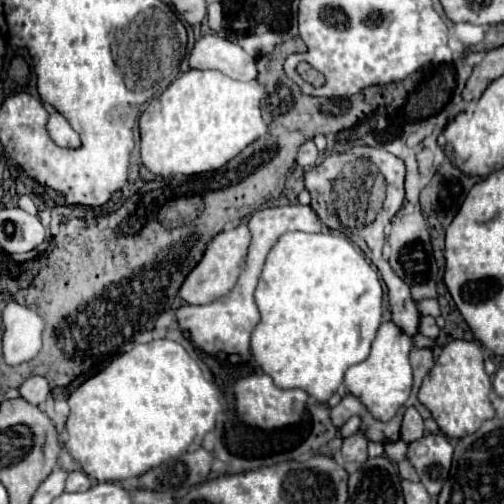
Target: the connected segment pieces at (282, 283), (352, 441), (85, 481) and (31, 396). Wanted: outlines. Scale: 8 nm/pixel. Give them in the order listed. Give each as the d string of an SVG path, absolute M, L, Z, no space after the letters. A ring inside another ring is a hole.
M294 231L294 233L282 235L280 241L276 243L276 247L272 247L272 251L268 253L268 259L266 259L262 277L258 281L254 299L256 299L256 305L258 305L260 315L262 315L262 321L258 323L258 327L252 333L252 355L254 355L256 363L262 367L264 373L268 373L274 379L276 387L280 387L280 389L302 389L308 395L316 397L318 403L328 403L328 399L340 387L340 383L344 379L344 371L350 365L360 363L370 355L370 345L372 345L376 331L382 323L382 285L378 281L376 271L366 261L366 257L354 247L354 243L350 239L346 239L344 235L336 235L336 233L300 233L300 231Z
M360 433L352 435L352 437L346 437L344 443L342 443L342 457L346 461L354 461L354 463L364 463L368 459L366 455L366 445L368 445L368 439Z
M72 471L66 479L66 491L88 491L92 485L90 477L84 471Z
M32 377L32 379L22 383L20 393L22 393L22 397L26 401L32 401L32 405L40 405L48 397L48 393L50 393L48 381L44 377Z

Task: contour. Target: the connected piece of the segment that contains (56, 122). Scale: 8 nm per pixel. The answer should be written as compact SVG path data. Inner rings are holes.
M52 113L52 115L50 115L48 131L50 131L52 141L54 141L58 147L64 147L64 149L78 149L78 147L80 147L80 137L78 137L78 133L70 127L70 123L68 123L60 113Z

